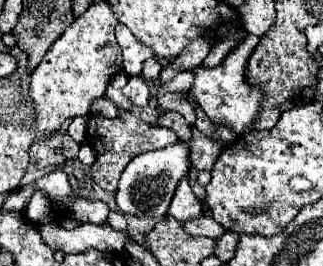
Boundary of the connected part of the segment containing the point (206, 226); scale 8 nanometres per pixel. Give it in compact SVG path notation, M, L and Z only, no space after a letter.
M201 215L201 217L193 219L193 221L183 223L183 229L189 235L195 235L195 237L201 235L201 237L213 237L213 239L217 239L217 237L221 237L225 233L225 227L213 223L213 219L211 217L205 217L205 215Z

